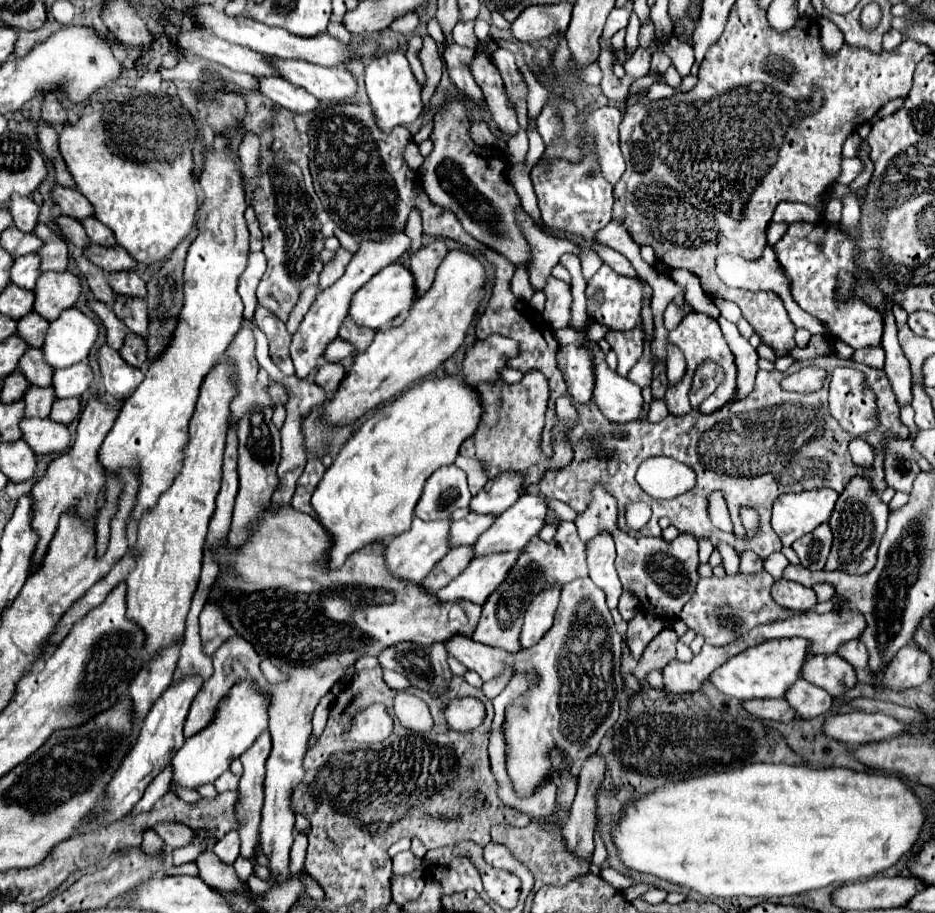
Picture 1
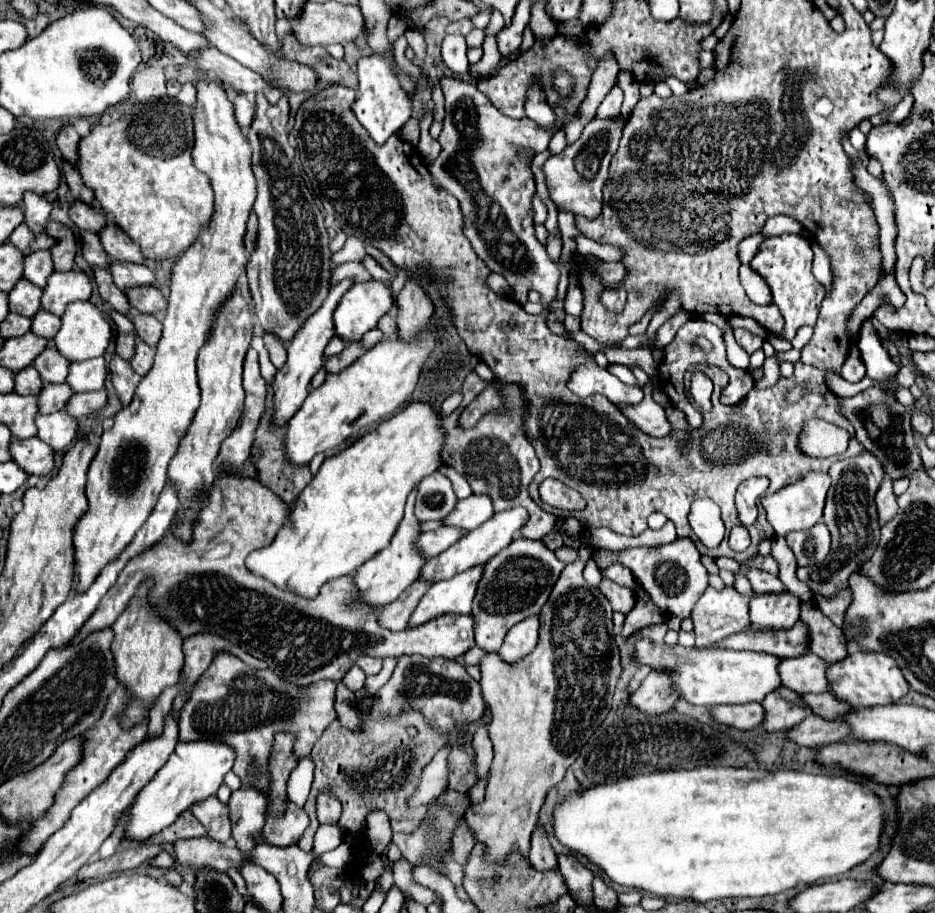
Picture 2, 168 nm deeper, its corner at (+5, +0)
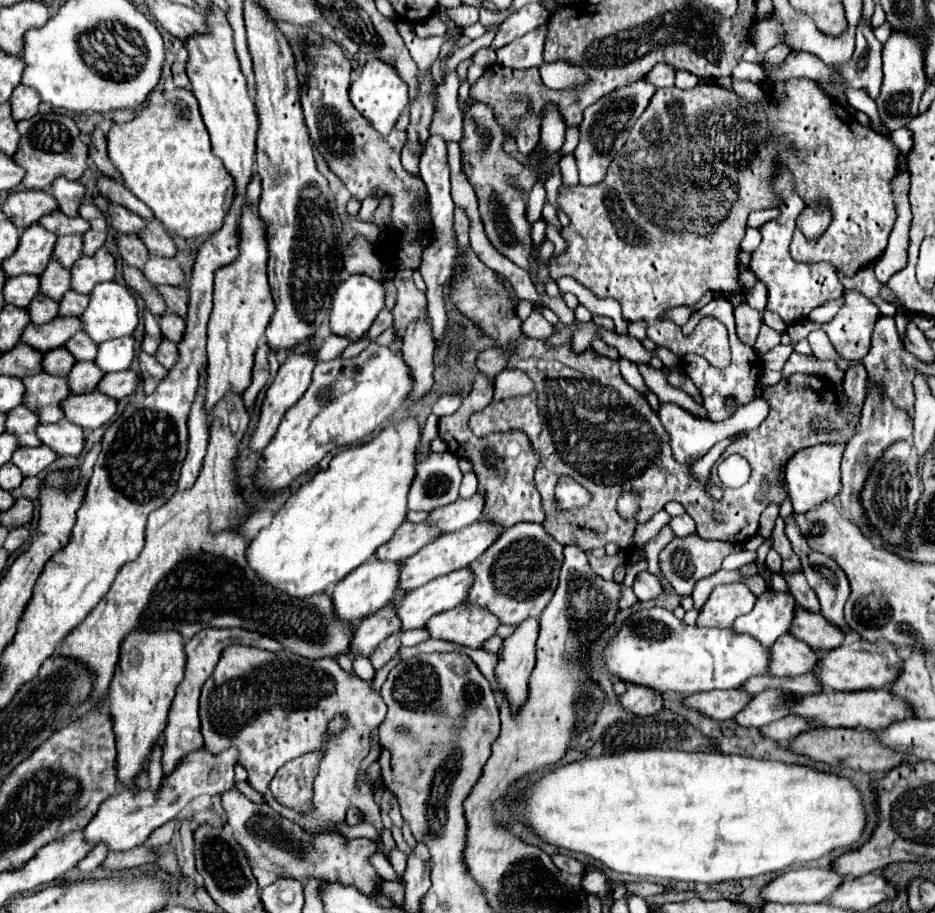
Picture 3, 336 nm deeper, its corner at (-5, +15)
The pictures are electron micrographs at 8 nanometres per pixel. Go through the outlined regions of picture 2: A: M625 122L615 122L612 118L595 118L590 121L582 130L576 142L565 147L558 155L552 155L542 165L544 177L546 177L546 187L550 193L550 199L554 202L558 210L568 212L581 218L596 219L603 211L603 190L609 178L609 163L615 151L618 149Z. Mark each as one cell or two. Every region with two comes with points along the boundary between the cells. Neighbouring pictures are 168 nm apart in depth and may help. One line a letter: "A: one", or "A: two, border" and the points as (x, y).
A: one

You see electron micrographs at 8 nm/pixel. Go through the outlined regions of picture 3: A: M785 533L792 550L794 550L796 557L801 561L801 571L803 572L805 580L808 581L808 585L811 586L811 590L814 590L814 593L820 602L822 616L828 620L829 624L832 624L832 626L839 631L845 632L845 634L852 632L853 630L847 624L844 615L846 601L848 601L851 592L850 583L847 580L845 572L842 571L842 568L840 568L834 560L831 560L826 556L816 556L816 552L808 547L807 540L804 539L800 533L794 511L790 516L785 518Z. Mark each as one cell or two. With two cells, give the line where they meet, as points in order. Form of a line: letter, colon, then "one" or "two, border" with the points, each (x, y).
A: one

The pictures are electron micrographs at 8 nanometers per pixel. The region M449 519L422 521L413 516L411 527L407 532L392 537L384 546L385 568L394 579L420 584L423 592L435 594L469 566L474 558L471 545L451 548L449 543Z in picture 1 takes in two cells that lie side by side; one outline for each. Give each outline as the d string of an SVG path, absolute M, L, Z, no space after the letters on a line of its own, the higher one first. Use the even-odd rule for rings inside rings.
M413 516L411 527L407 532L392 537L384 546L385 568L394 579L410 581L420 584L433 567L445 556L450 549L449 529L451 522L449 519L422 521L417 516Z
M471 545L455 547L449 550L435 567L428 573L427 578L420 583L420 588L428 594L435 594L469 566L474 548Z

